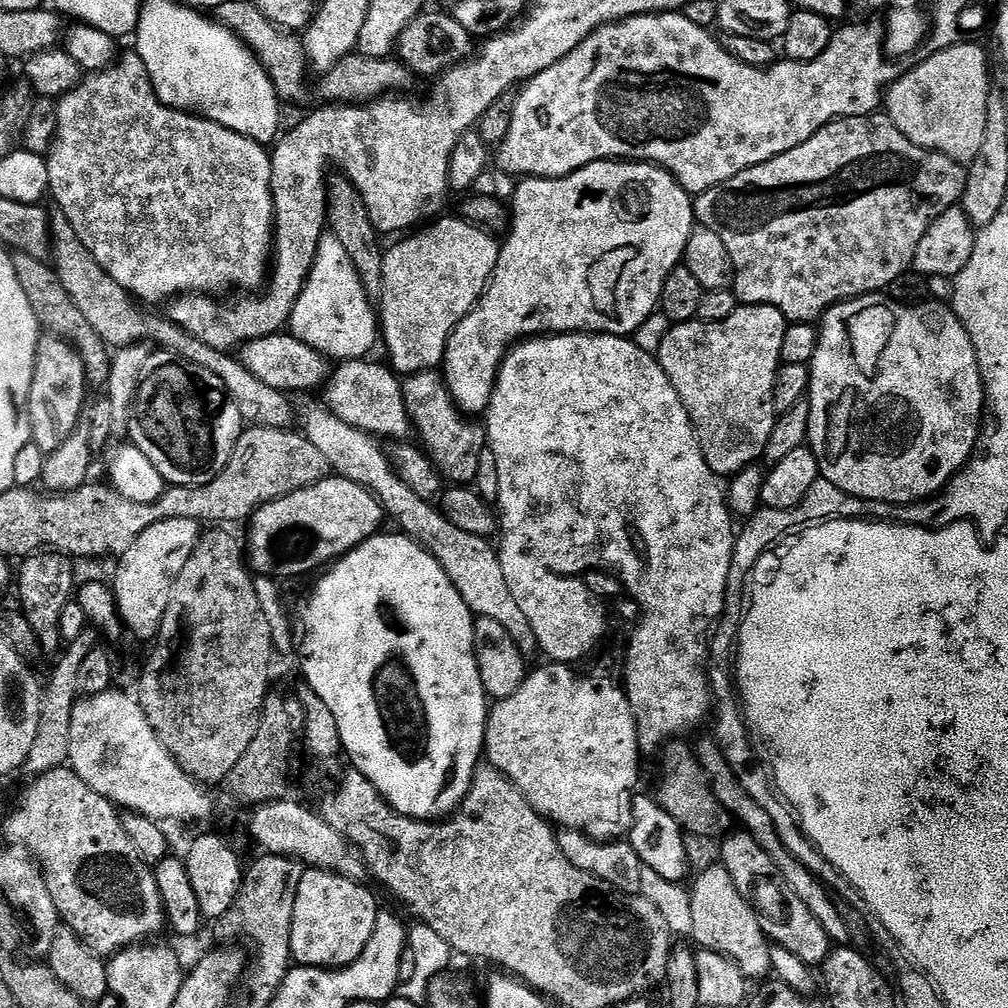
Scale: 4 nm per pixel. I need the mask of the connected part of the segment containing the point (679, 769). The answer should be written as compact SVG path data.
M677 738L663 745L662 751L659 753L659 756L661 755L660 785L654 789L656 801L662 806L662 810L666 810L666 814L670 814L670 818L674 818L674 822L678 822L678 826L683 828L689 837L716 835L719 837L721 835L720 827L723 826L724 820L726 821L724 807L718 802L718 798L714 798L714 790L710 790L710 782L706 778L702 766L696 761L693 745L687 744L686 741L687 739Z

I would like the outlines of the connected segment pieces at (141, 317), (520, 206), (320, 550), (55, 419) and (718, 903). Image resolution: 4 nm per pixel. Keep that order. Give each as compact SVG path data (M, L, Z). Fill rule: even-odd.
M53 207L48 214L48 225L52 231L52 258L58 278L62 287L70 298L74 298L74 306L82 310L86 322L94 329L98 338L102 338L108 344L109 349L119 350L132 344L151 342L157 349L171 354L186 362L194 362L194 366L202 366L202 370L210 370L226 386L230 398L234 398L234 406L238 406L238 414L242 414L245 425L258 428L286 428L291 429L297 423L298 412L290 401L289 393L274 390L274 386L266 386L262 378L254 378L248 367L242 363L232 352L214 350L214 346L206 346L199 338L194 338L186 330L182 330L168 319L167 315L155 316L147 312L145 305L138 302L131 292L127 292L86 250L86 245L78 234L74 234L74 226L70 226L70 218L62 214L62 210Z
M599 160L582 170L562 178L538 178L529 176L521 179L516 193L510 200L510 227L507 229L508 241L500 244L500 257L492 275L492 281L484 292L480 303L473 308L462 323L452 331L448 340L448 349L444 355L442 371L444 380L448 384L450 394L456 405L465 414L487 413L488 404L492 401L492 391L496 385L496 375L500 373L500 363L508 355L510 349L517 342L539 336L541 334L563 334L566 332L583 332L585 334L603 334L606 336L631 337L657 311L662 294L662 286L666 286L666 278L675 268L681 267L686 242L690 242L690 234L698 227L696 219L696 205L692 193L687 192L681 184L665 168L656 164L643 162L629 162L626 160Z
M329 474L314 486L306 486L302 490L294 490L294 494L286 494L266 506L262 506L251 518L248 528L248 544L246 542L246 560L253 573L264 578L281 578L292 576L311 564L331 565L350 550L354 550L362 542L381 531L386 524L386 513L378 502L378 498L370 490L358 486L358 482L350 482L346 478Z
M41 335L36 351L34 378L28 395L31 443L37 444L45 454L58 450L70 438L70 434L74 434L81 427L82 417L86 412L84 395L88 391L88 375L84 373L84 363L76 347L60 336Z
M713 862L709 868L704 868L691 881L688 898L688 913L690 913L694 926L691 939L697 940L697 945L706 950L714 950L723 956L729 956L734 963L744 971L749 981L763 981L764 975L772 972L770 954L773 945L768 935L758 926L758 914L750 910L746 898L738 894L738 886L734 886L734 878L724 869L724 865Z

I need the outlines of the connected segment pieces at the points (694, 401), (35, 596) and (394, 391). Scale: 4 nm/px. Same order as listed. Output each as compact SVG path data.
M745 304L737 307L736 312L722 322L697 318L685 324L672 324L666 338L662 338L658 353L660 365L674 390L678 390L696 428L702 454L717 478L737 476L743 468L753 467L759 461L756 459L764 456L778 419L774 406L774 382L782 363L782 342L789 323L782 310L774 306Z
M45 551L36 553L33 556L25 557L21 561L20 572L16 574L16 590L30 626L35 629L38 636L41 651L45 654L57 655L64 644L64 637L61 629L61 612L73 599L76 585L74 582L74 562L71 557L60 553Z
M348 360L337 368L335 365L322 389L322 395L324 407L342 418L346 426L354 426L358 430L369 432L371 436L383 438L385 441L392 440L391 442L404 442L413 435L412 419L406 410L406 398L402 398L401 377L387 363Z

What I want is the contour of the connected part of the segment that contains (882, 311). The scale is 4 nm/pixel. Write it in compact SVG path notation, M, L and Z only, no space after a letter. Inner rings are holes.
M869 294L858 296L854 300L843 300L842 303L828 309L819 321L818 331L820 341L810 365L812 377L806 397L810 406L806 444L818 458L821 477L834 482L834 486L838 486L838 490L842 490L854 498L897 506L918 504L931 500L933 496L943 492L944 487L952 483L956 473L972 459L977 451L982 435L982 421L986 416L984 379L978 366L978 354L974 350L974 342L964 323L944 302L904 304L892 300L887 294Z

